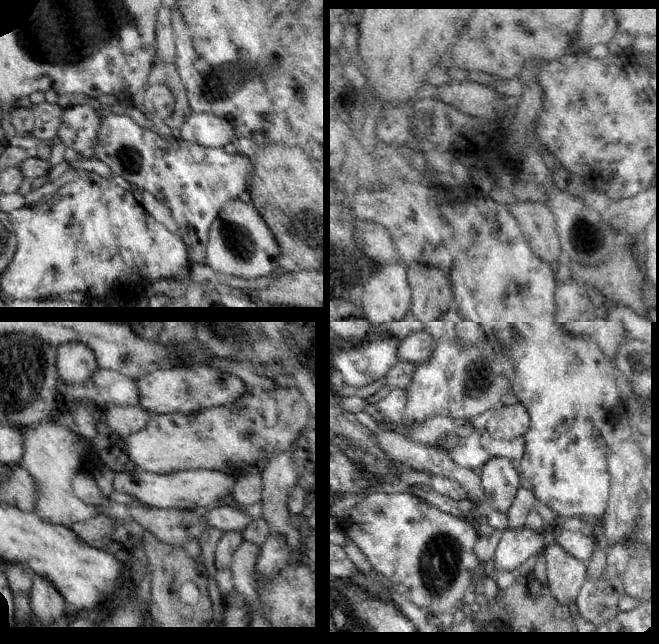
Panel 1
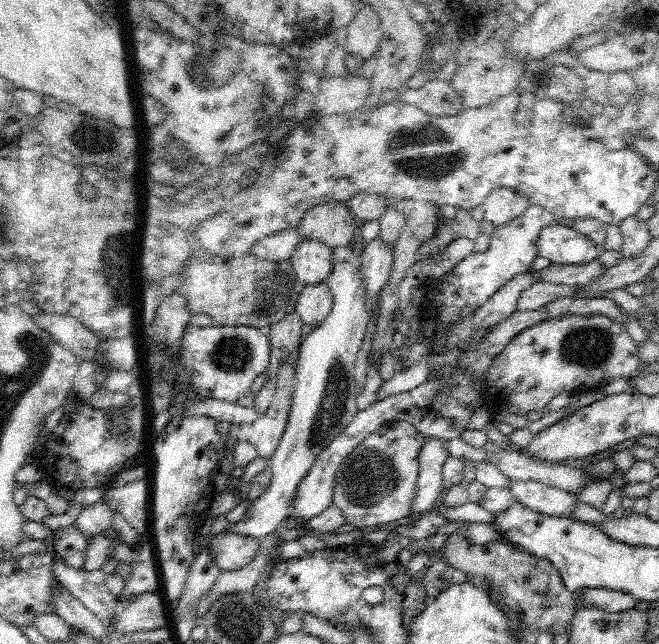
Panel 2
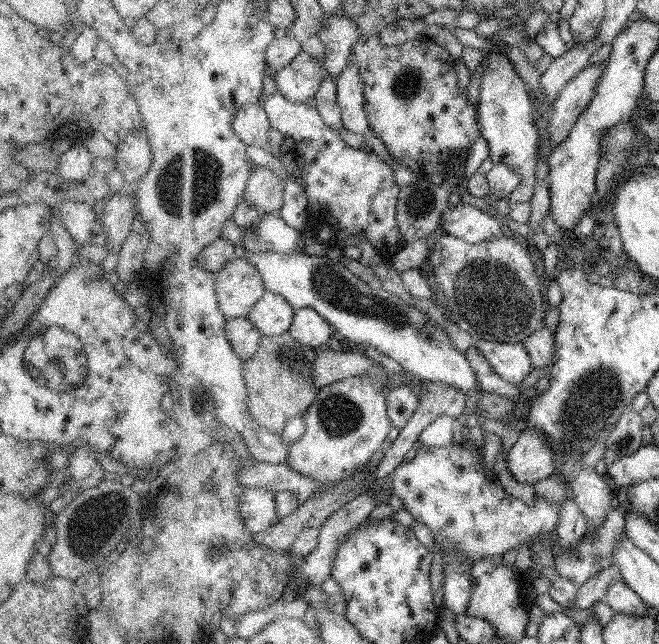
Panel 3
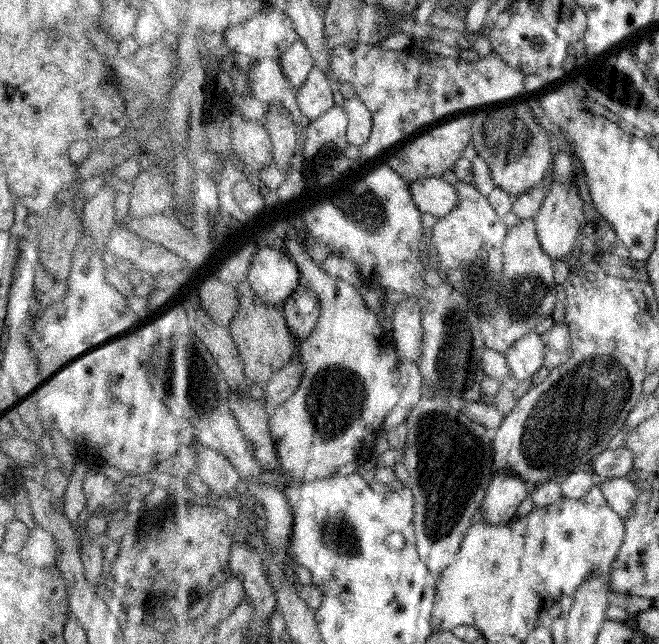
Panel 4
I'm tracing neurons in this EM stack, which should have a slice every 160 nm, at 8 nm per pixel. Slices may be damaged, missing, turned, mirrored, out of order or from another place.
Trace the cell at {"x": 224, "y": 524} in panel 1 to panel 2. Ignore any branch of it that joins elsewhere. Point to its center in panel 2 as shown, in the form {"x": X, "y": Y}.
{"x": 327, "y": 581}

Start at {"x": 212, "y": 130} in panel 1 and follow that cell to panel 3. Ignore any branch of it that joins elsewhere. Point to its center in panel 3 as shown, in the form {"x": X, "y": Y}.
{"x": 258, "y": 508}

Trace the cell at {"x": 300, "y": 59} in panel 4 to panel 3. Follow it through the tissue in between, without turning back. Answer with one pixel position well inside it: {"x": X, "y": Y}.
{"x": 312, "y": 20}

